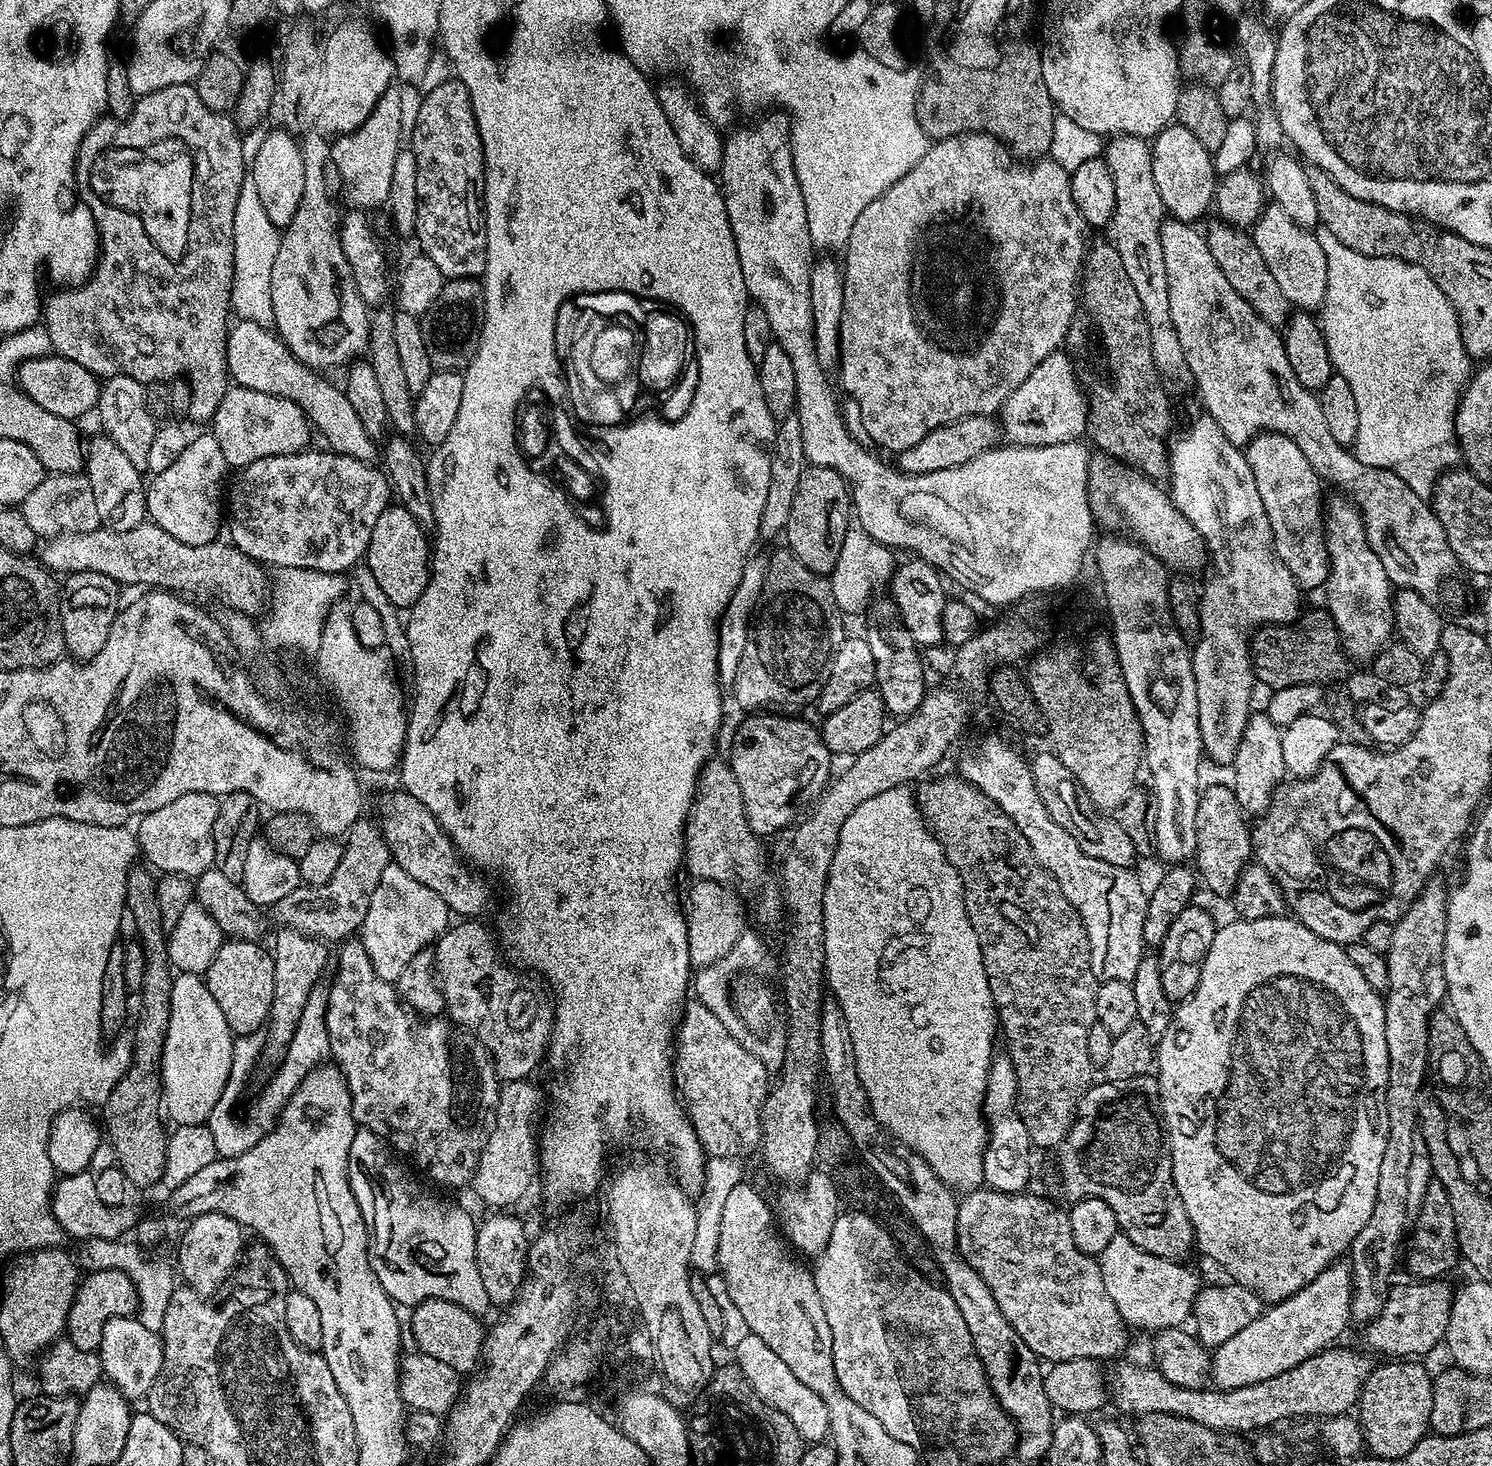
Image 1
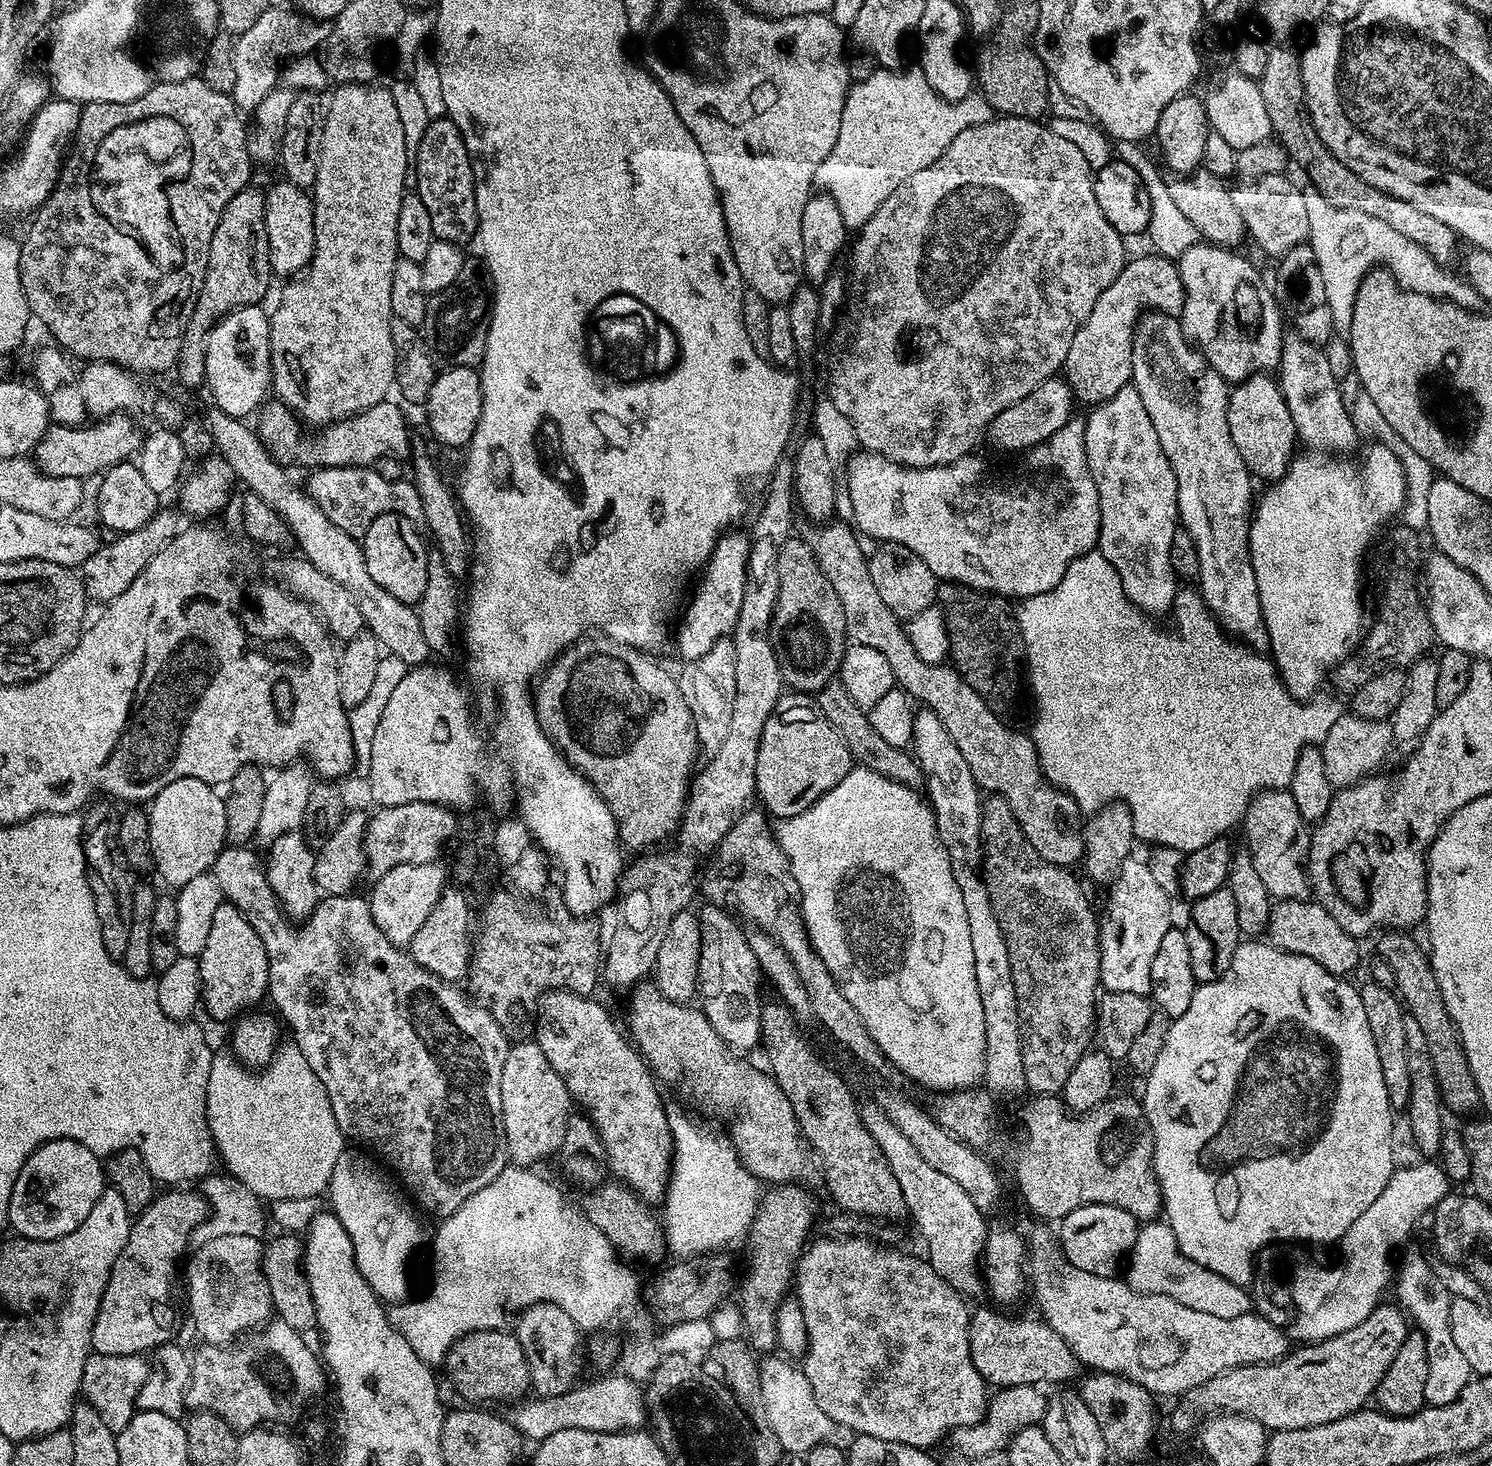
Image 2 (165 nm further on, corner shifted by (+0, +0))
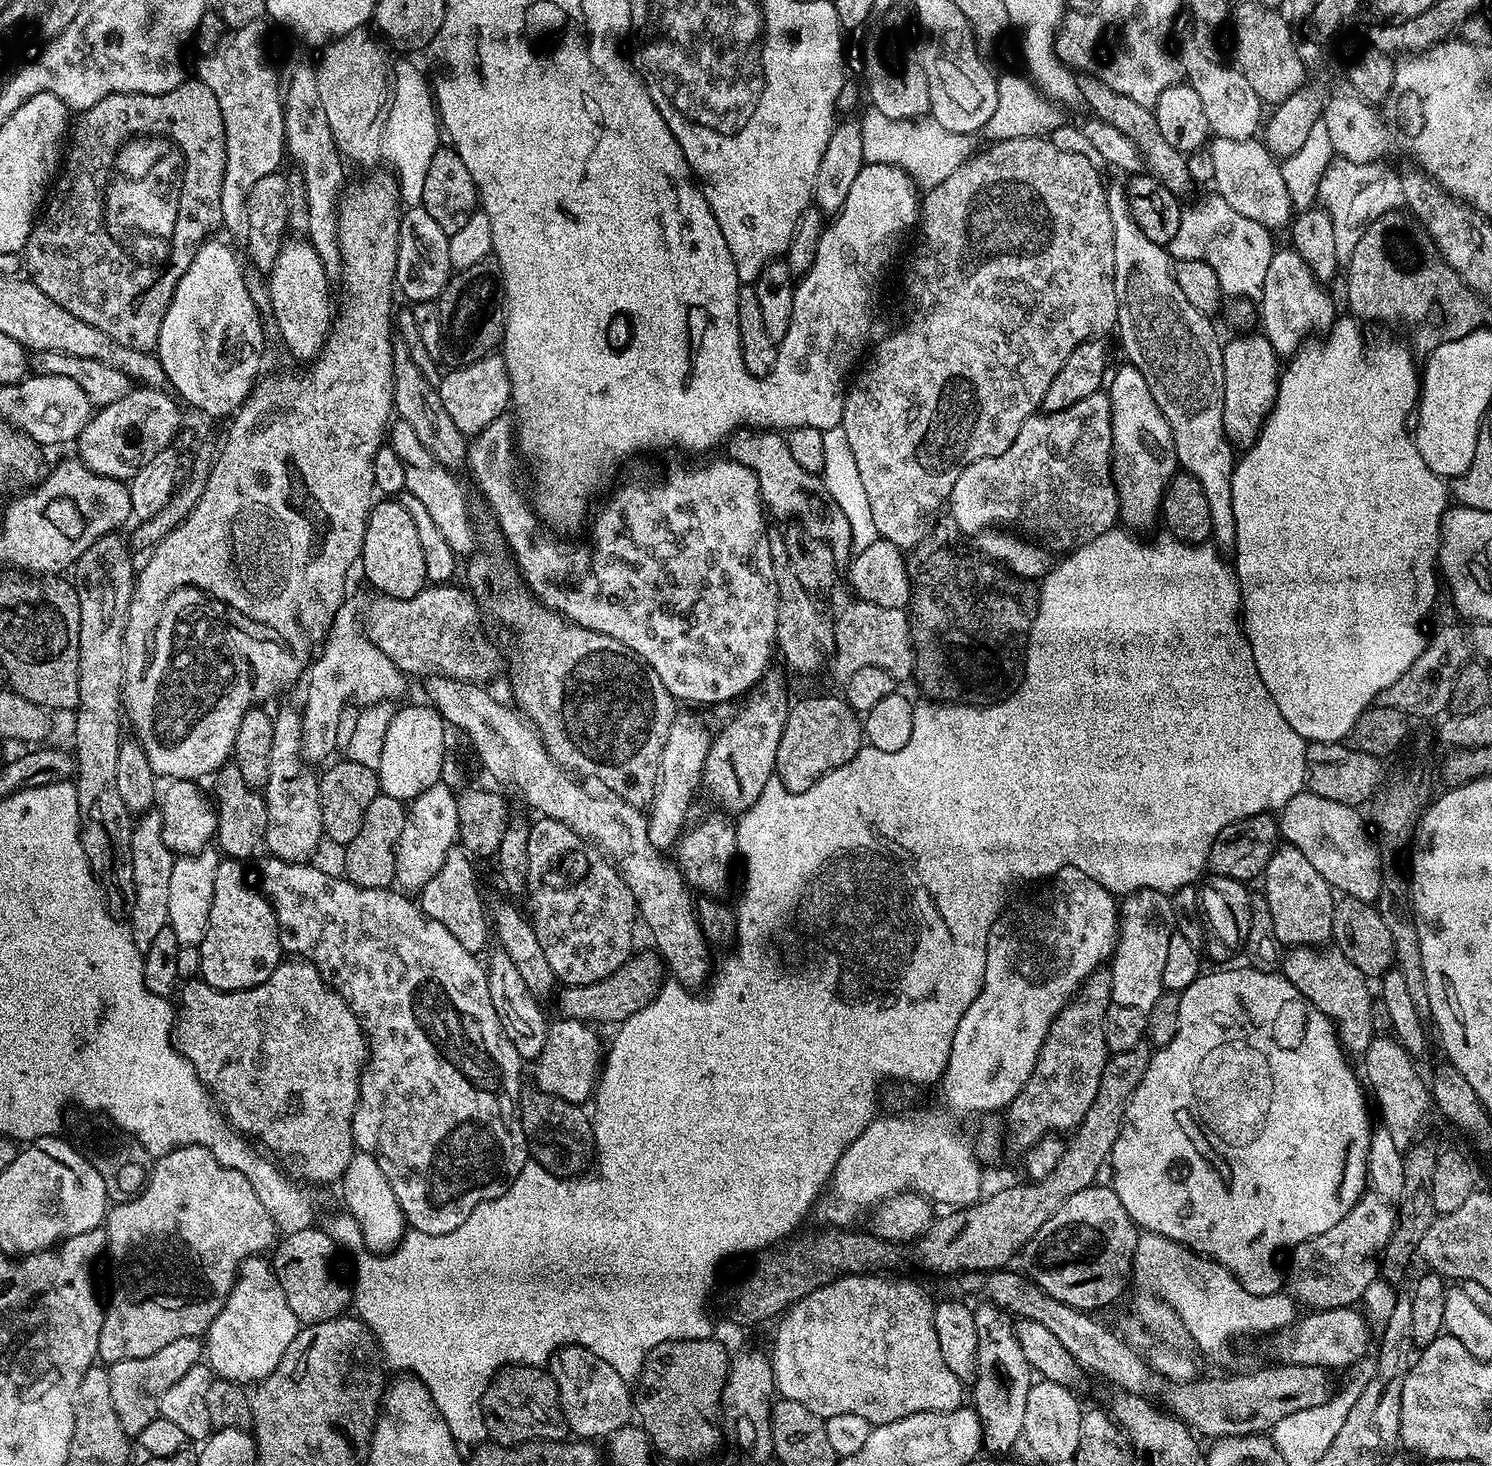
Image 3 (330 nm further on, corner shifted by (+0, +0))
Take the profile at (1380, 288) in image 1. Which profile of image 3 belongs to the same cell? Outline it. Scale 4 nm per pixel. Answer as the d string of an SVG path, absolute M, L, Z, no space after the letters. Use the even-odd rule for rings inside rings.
M1335 158L1322 175L1318 200L1324 211L1330 214L1330 222L1334 225L1334 247L1338 250L1338 258L1342 262L1346 262L1354 254L1354 246L1358 246L1358 238L1362 238L1368 224L1374 222L1382 214L1397 211L1404 204L1404 195L1402 194L1400 176L1397 173L1392 173L1384 165L1384 162L1359 164Z

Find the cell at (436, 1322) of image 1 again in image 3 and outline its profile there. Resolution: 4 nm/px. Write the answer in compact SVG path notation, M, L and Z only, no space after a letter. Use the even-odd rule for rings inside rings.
M510 1364L502 1368L490 1382L480 1405L484 1407L488 1440L504 1448L515 1448L517 1444L528 1444L531 1440L564 1440L570 1432L559 1400L558 1386L552 1373L543 1367Z

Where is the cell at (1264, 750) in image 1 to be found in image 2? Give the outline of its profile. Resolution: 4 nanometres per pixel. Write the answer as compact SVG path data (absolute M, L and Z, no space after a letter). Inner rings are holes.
M1265 790L1253 796L1244 811L1243 828L1248 856L1273 901L1304 900L1310 892L1306 867L1310 828L1299 814L1291 793L1288 790Z

